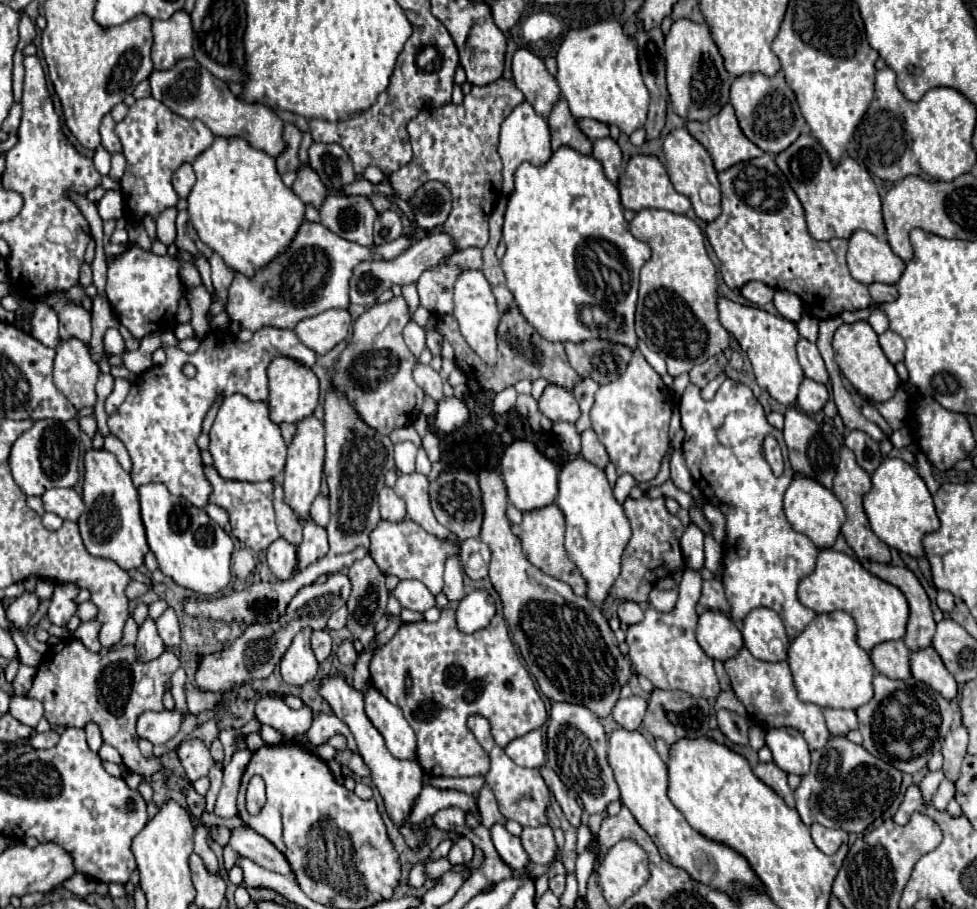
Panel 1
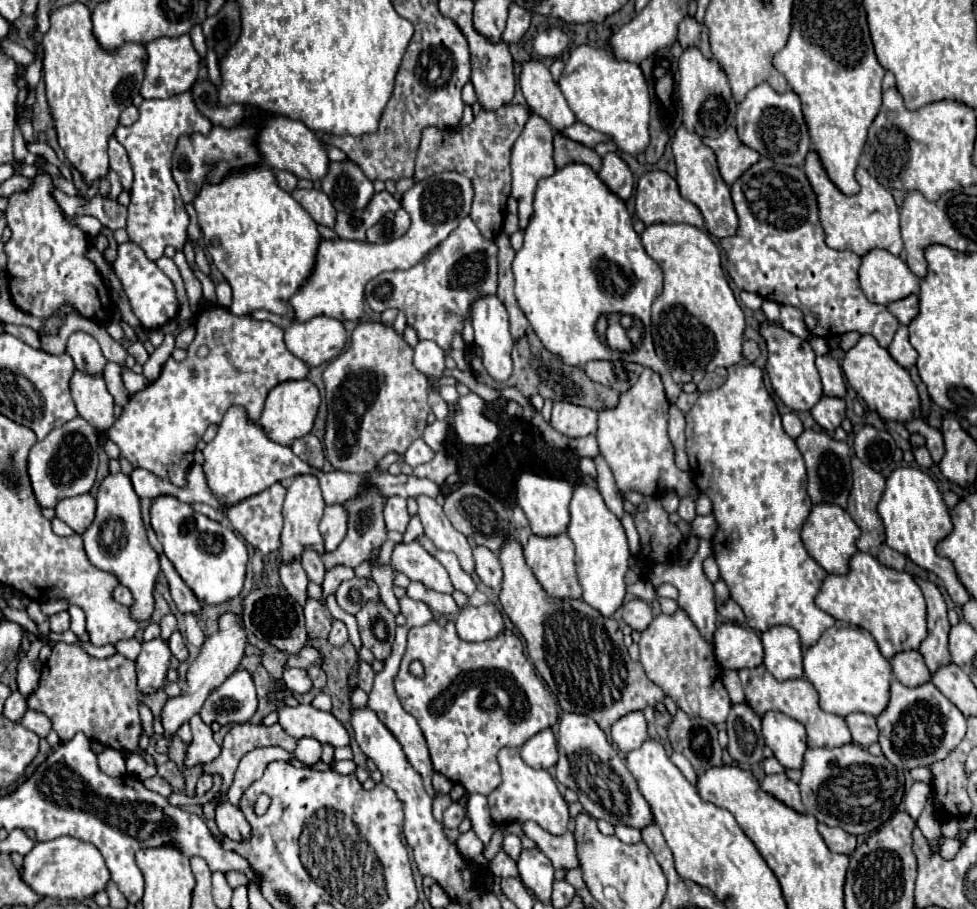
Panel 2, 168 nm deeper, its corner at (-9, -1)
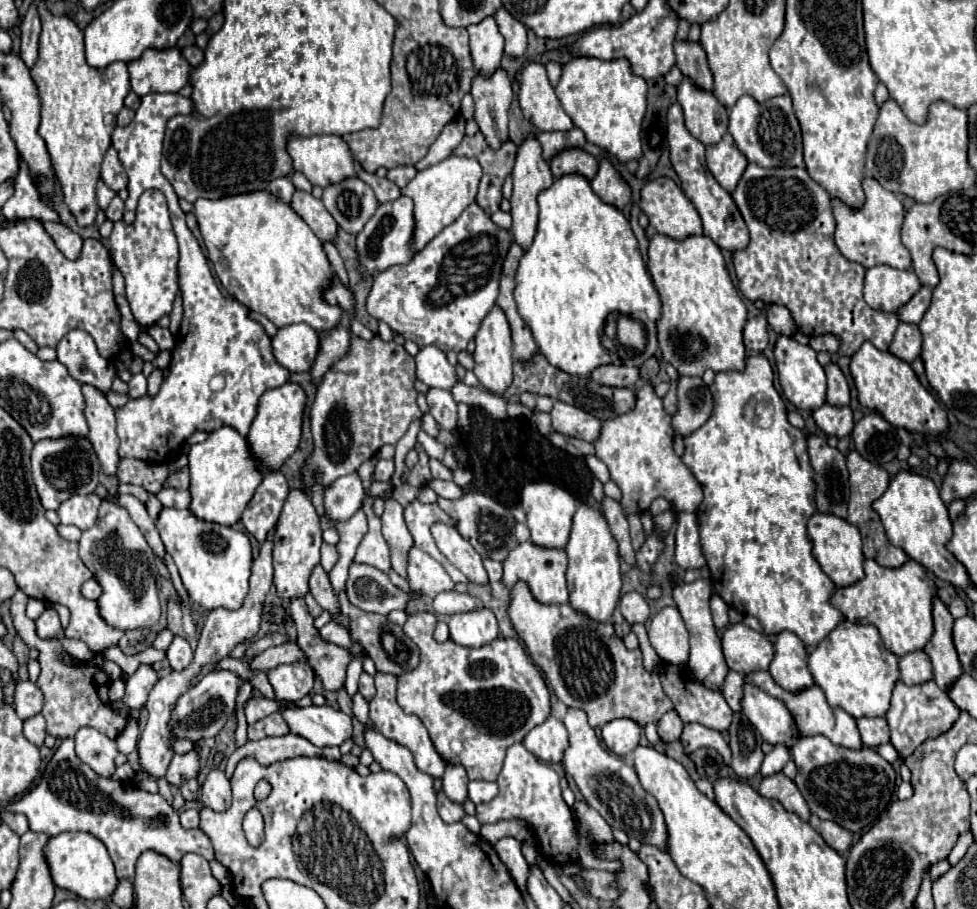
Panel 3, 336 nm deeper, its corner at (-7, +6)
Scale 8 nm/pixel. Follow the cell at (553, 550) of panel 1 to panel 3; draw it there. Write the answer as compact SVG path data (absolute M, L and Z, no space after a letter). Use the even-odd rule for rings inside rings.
M525 541L521 545L517 545L507 561L503 563L503 585L511 591L515 587L515 583L523 581L527 583L529 591L533 593L533 597L539 603L545 605L561 605L567 603L567 583L565 583L565 571L567 571L567 553L561 549L539 549L537 545L533 545L531 541Z

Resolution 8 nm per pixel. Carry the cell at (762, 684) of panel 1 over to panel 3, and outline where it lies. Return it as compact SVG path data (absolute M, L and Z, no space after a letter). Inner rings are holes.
M767 671L751 673L751 675L745 677L745 681L751 683L751 685L755 685L755 687L759 687L759 689L763 689L763 691L767 691L769 695L785 701L787 709L791 711L791 715L793 715L793 719L795 719L797 729L799 729L801 735L825 735L835 745L841 745L841 747L847 747L847 749L863 749L863 741L859 737L859 729L857 729L855 719L847 711L843 711L841 707L829 707L829 703L825 699L825 693L817 685L813 685L811 689L805 689L805 691L793 695L793 693L787 693L785 689L781 689L771 679L771 675Z

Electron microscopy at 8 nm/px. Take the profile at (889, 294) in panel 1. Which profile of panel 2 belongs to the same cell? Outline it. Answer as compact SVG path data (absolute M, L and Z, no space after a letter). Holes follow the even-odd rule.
M911 294L911 296L907 296L907 298L901 298L901 300L895 300L895 302L889 302L889 312L893 312L895 316L897 316L897 320L901 322L901 324L909 324L911 320L913 320L913 316L917 314L917 304L919 304L919 300L917 300L917 296L915 294Z

